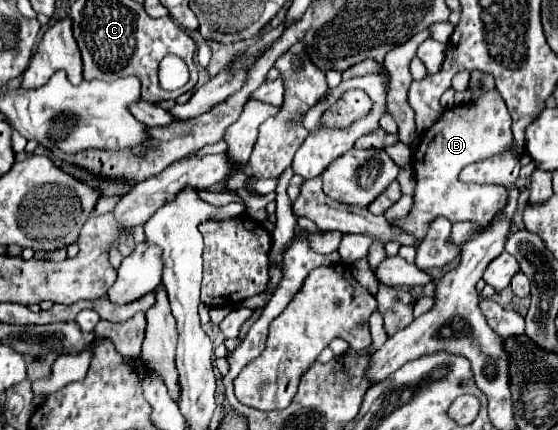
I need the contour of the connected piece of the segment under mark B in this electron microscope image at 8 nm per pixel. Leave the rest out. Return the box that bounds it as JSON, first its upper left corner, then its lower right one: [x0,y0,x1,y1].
[393,91,515,237]

